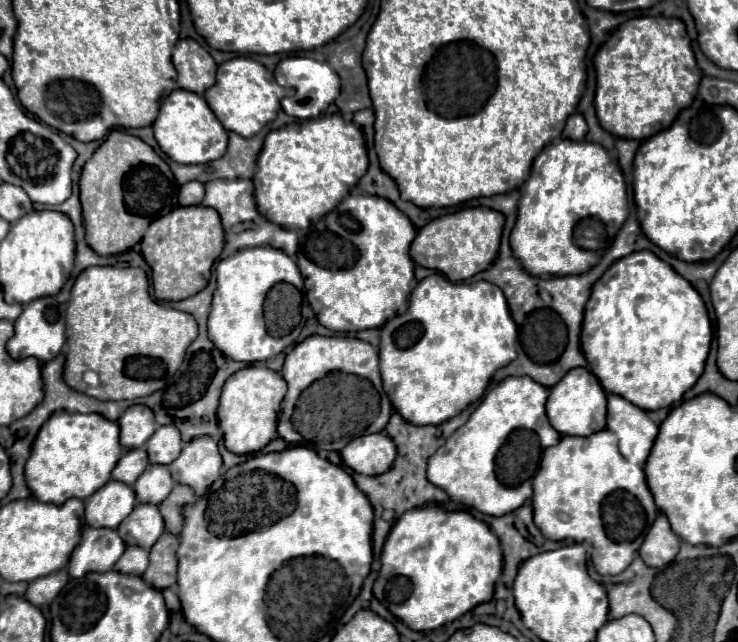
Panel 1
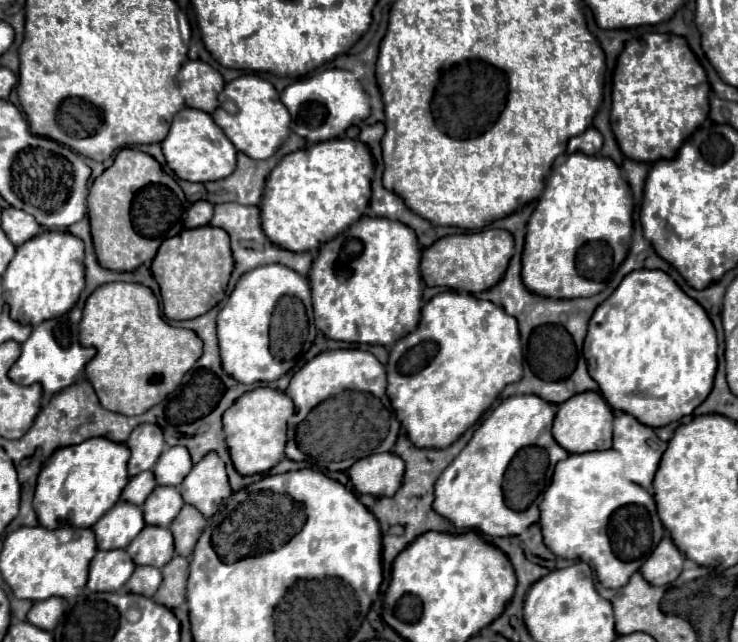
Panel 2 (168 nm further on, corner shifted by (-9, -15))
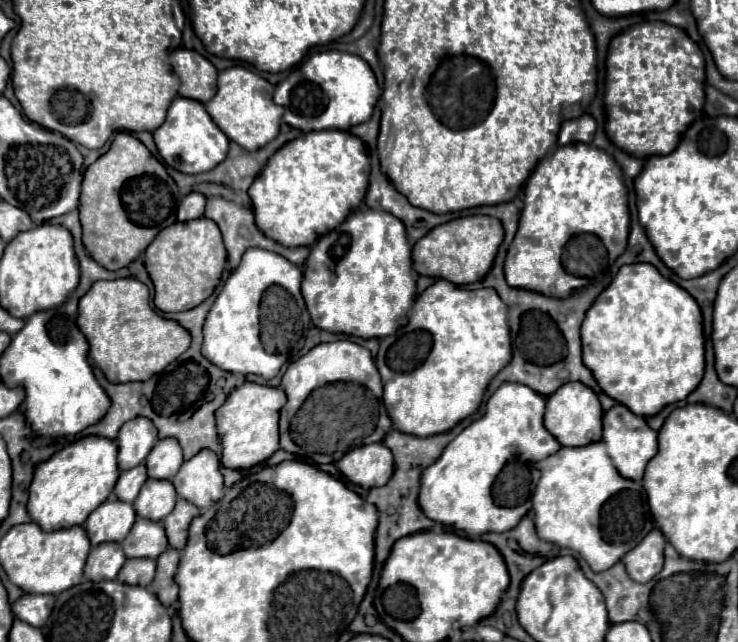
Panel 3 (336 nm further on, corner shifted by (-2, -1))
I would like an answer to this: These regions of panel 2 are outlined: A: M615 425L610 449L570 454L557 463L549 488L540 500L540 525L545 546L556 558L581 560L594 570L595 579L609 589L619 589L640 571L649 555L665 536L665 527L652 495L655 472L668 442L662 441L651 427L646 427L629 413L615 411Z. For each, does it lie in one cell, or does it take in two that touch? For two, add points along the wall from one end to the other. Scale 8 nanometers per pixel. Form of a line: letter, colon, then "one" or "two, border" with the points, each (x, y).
A: two, border (612, 443), (612, 447), (621, 457), (621, 471), (630, 480), (650, 491)

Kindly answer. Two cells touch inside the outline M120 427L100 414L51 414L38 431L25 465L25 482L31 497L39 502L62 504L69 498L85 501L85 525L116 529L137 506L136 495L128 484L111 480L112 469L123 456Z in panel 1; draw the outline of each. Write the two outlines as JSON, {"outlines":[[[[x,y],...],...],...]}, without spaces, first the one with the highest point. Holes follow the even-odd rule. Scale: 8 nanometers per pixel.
{"outlines":[[[[51,414],[38,431],[25,465],[25,482],[39,502],[62,504],[69,498],[82,501],[111,480],[112,469],[123,456],[120,427],[100,414]]],[[[109,480],[85,499],[85,525],[116,529],[137,506],[133,488],[118,480]]]]}

